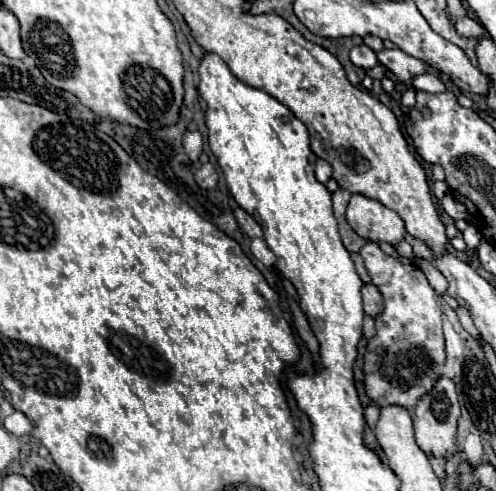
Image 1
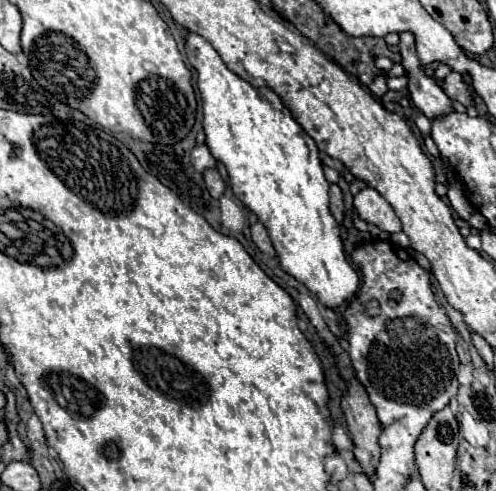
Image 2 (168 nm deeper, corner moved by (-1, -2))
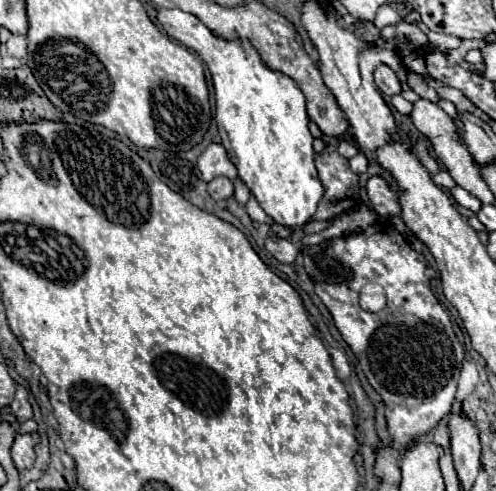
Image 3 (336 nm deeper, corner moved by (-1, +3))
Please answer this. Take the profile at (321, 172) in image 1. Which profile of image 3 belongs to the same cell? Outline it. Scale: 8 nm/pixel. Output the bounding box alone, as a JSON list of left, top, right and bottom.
[339,133,359,159]

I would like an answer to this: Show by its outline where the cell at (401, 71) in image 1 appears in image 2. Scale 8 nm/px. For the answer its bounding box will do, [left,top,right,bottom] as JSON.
[399,32,451,118]

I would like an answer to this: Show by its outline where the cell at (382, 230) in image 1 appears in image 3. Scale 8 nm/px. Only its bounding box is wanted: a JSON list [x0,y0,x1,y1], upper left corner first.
[367,177,401,215]

